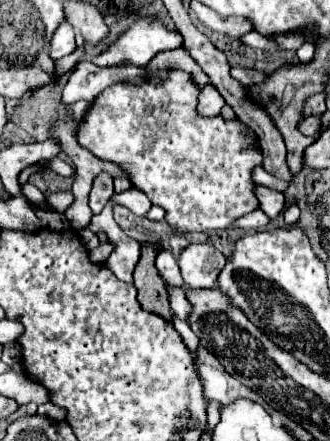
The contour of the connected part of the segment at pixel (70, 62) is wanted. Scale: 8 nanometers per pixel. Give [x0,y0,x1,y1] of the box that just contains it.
[56,45,85,82]

